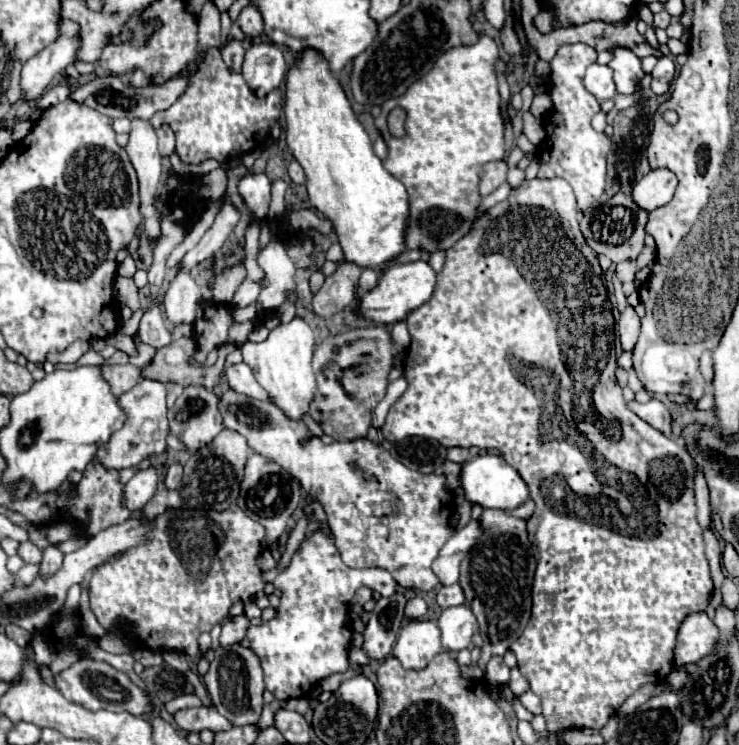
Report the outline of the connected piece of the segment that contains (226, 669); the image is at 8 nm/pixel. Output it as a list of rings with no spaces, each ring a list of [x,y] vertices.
[[[233,644],[229,648],[215,648],[215,660],[211,662],[207,674],[203,676],[203,682],[211,694],[211,700],[215,708],[233,722],[233,726],[243,724],[255,724],[261,716],[263,708],[263,670],[259,664],[259,658],[253,650]]]

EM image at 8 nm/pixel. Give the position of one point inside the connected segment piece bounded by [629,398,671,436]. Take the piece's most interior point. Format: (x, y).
(654, 412)

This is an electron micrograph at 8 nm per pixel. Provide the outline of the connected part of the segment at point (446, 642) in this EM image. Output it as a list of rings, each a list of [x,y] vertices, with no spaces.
[[[465,604],[445,608],[437,620],[437,626],[441,630],[441,644],[449,652],[459,652],[463,648],[469,648],[471,636],[479,632],[479,624],[471,608]]]

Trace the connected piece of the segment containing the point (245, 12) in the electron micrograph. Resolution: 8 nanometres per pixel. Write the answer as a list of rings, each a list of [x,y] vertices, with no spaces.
[[[249,4],[249,6],[245,6],[241,10],[235,24],[239,24],[239,28],[251,38],[255,38],[255,36],[259,36],[263,32],[263,16],[261,16],[259,8],[253,6],[253,4]]]

